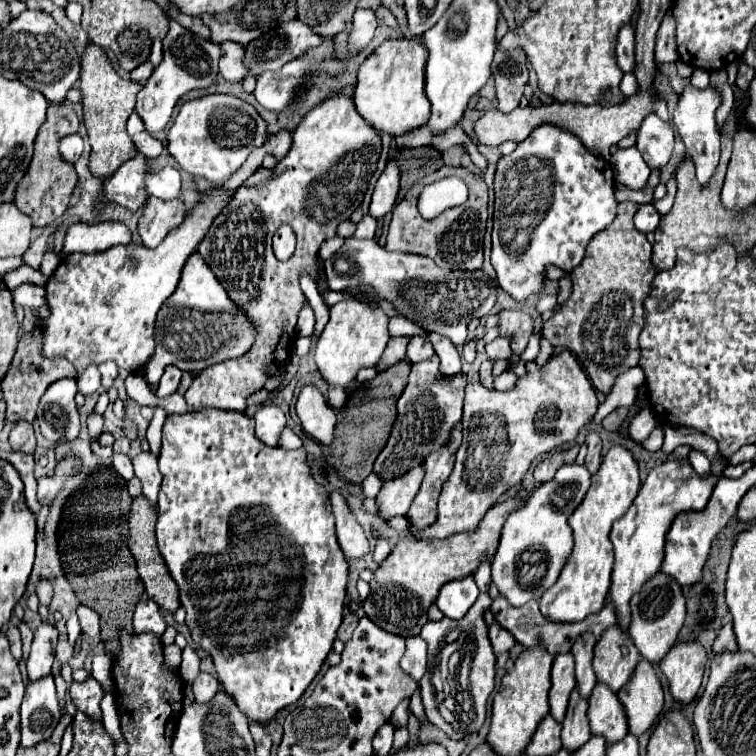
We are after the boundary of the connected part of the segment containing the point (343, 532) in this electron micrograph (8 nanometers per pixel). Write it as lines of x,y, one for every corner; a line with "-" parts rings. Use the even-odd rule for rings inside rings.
340,491
330,493
330,503
332,503
334,519
336,519
336,537
338,537
340,549
350,559
364,557
370,551
368,539
366,539
360,523
356,521
356,517
350,513

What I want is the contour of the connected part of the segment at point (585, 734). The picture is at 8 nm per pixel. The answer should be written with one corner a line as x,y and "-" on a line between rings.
572,691
568,711
562,721
562,745
564,749
568,749
568,753
578,751
592,737
588,731
586,709
588,709
588,703
580,699
578,691

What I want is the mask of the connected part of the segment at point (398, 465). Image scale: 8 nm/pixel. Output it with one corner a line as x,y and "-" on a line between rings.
438,357
424,363
414,363
408,385
398,399
398,417
392,425
390,439
374,463
374,475
378,475
382,481
396,479
410,469
422,465
428,457
426,451
436,451
448,445
452,429
462,419
466,383
468,379
464,373
458,373
454,377
442,375
438,371

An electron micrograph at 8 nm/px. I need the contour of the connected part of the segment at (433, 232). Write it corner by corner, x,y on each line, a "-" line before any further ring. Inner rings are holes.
444,165
440,171
420,179
418,183
414,183
410,187
410,191
406,193
406,197
396,205
396,209
392,211
392,221
388,227
388,237
386,237
386,249
388,251
400,251
400,253
416,253
416,255
426,255
430,259
434,259
434,263
442,269
450,269
450,271
478,271
482,269
482,239
484,239
484,229
486,229
486,219
488,219
488,187
484,183
484,179
480,175
470,173
464,167
448,167
-
446,175
456,175
460,179
464,179
464,183
470,189
470,197
464,205
446,209
444,213
440,213
434,219
424,219
418,213
418,195
420,191
446,177

